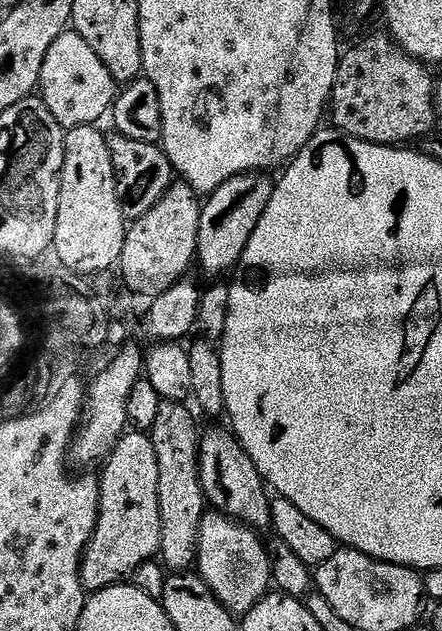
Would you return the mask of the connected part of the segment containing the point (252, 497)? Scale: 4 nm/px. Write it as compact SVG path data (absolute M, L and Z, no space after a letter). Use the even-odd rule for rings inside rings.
M226 428L205 431L200 438L200 479L206 502L218 512L240 520L250 528L268 528L272 522L271 499L264 478L237 438Z

